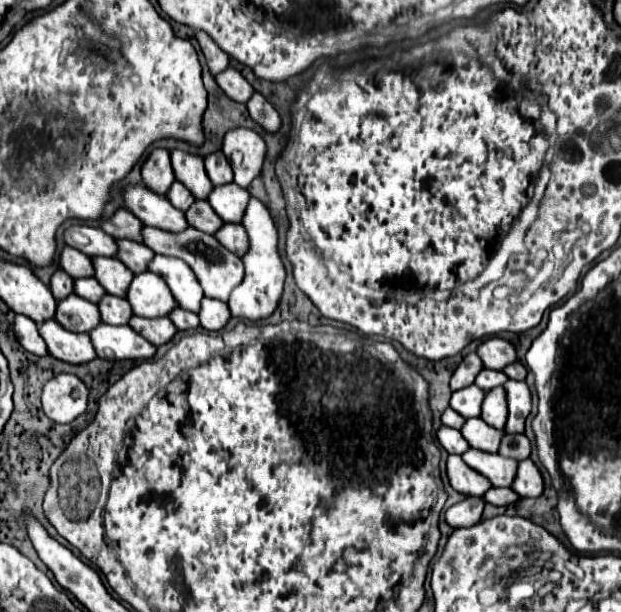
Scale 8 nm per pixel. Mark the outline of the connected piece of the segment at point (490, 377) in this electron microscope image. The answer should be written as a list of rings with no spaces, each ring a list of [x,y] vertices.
[[[483,369],[477,379],[475,379],[475,385],[483,391],[491,391],[493,387],[499,387],[507,381],[509,377],[503,373],[503,371],[493,371],[493,369]]]

